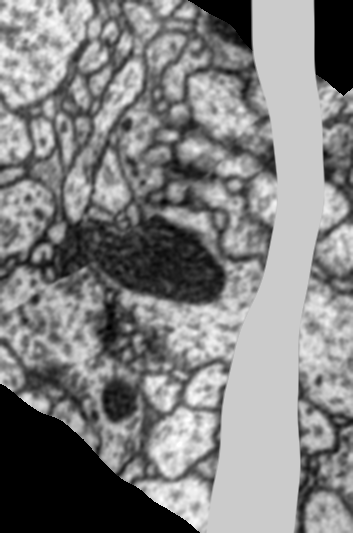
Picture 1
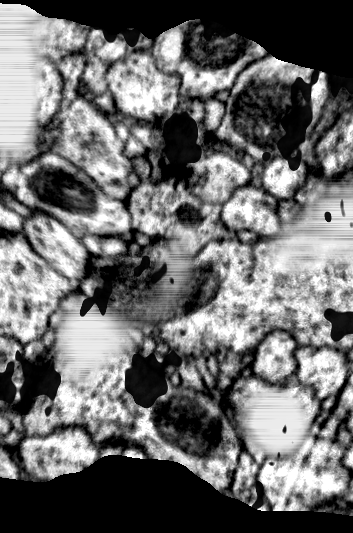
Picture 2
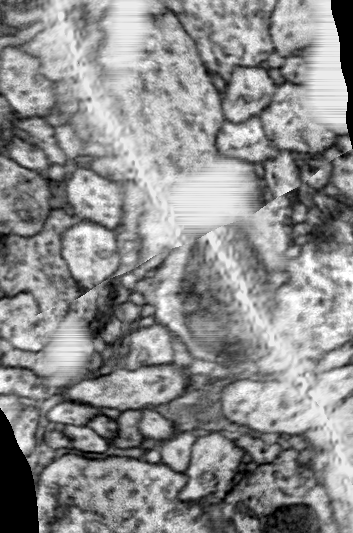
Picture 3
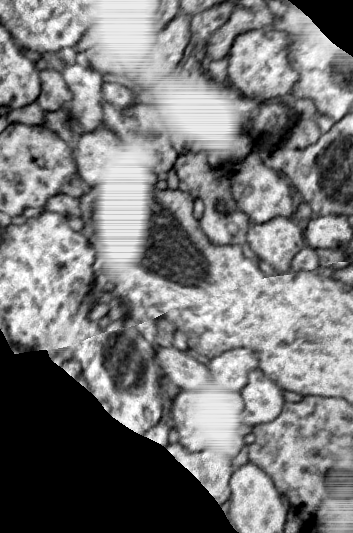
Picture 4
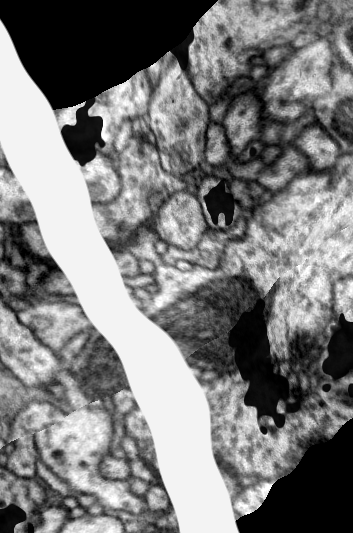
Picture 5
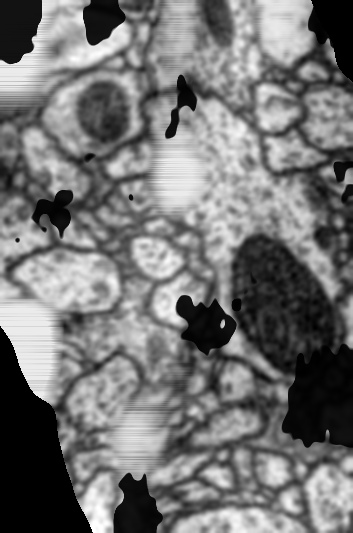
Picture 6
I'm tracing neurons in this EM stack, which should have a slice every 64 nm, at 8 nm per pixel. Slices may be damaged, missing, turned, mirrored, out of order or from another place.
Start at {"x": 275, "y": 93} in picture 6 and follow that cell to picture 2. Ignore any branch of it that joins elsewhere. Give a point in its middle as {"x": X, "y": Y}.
{"x": 323, "y": 367}

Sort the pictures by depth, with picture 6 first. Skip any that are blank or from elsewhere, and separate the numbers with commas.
6, 3, 5, 1, 4, 2

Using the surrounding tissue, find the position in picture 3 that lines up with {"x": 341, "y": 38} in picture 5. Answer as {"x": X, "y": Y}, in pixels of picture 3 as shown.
{"x": 0, "y": 26}

